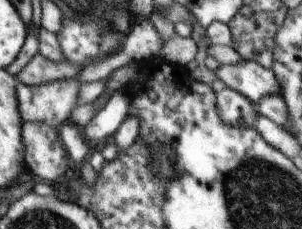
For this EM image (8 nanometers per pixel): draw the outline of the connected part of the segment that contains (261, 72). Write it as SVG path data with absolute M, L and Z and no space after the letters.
M254 61L221 65L216 74L228 88L239 92L253 104L259 103L265 96L281 95L282 92L274 71Z

